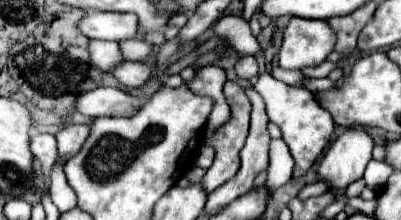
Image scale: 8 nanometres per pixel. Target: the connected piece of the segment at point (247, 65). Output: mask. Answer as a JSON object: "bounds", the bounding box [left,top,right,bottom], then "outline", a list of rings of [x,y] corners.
{"bounds":[236,57,258,79],"outline":[[[240,57],[236,63],[236,73],[240,79],[252,79],[258,75],[258,63],[254,57]]]}

